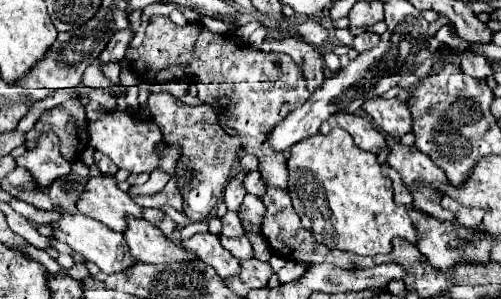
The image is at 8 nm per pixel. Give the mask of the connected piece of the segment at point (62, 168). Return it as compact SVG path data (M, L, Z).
M44 132L36 150L26 152L24 156L16 158L16 162L30 172L38 190L44 194L48 194L48 188L56 178L68 176L72 172L72 162L62 158L58 138L52 132Z

